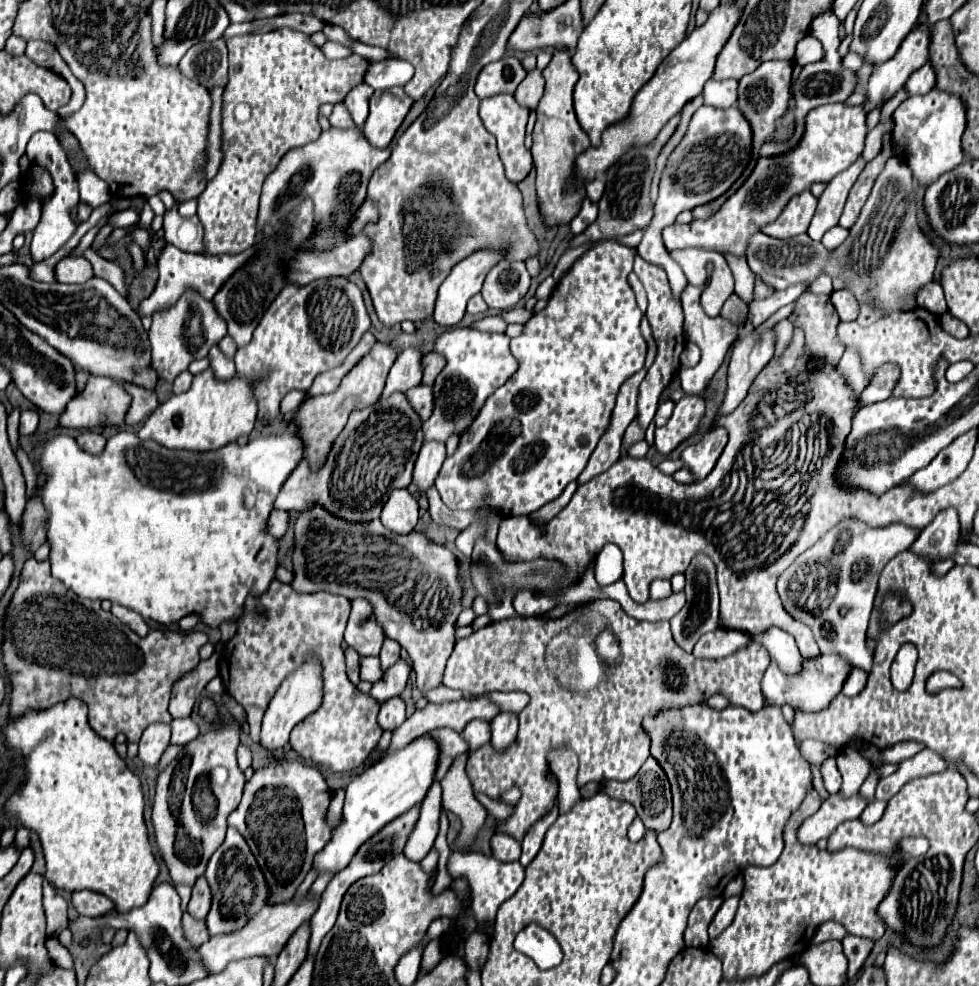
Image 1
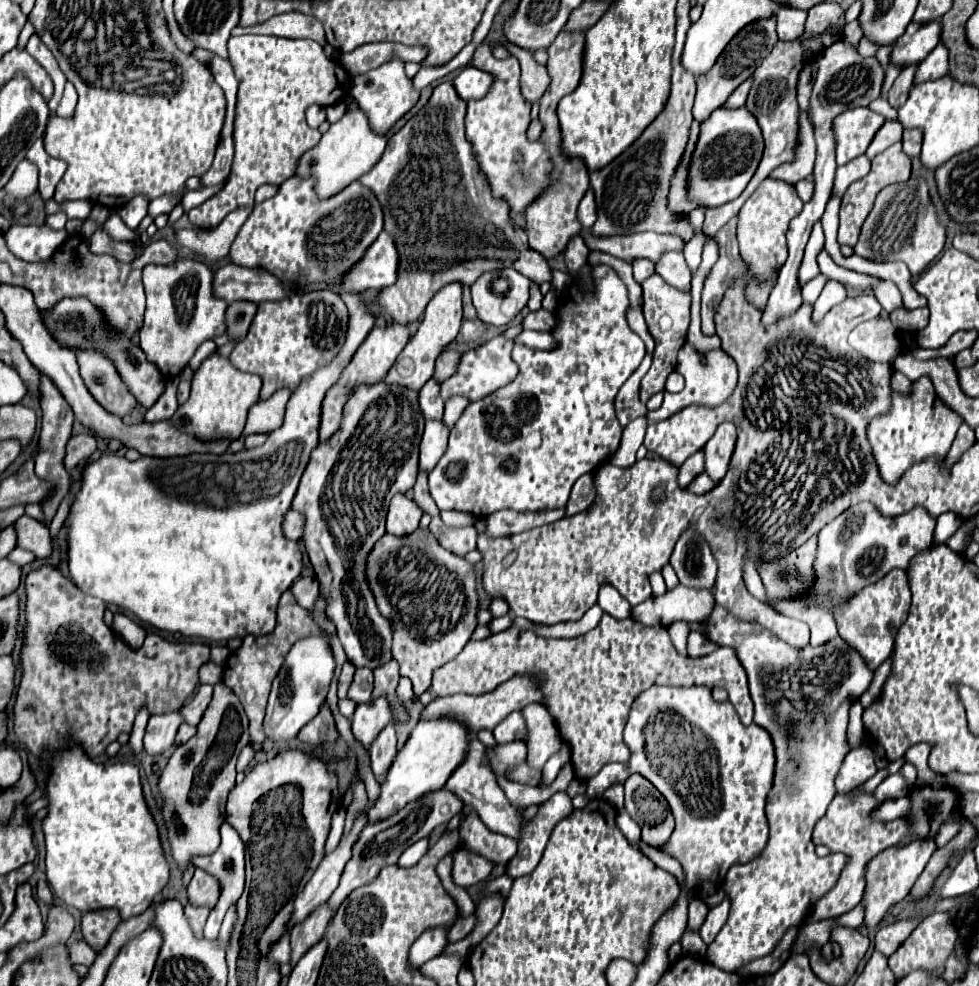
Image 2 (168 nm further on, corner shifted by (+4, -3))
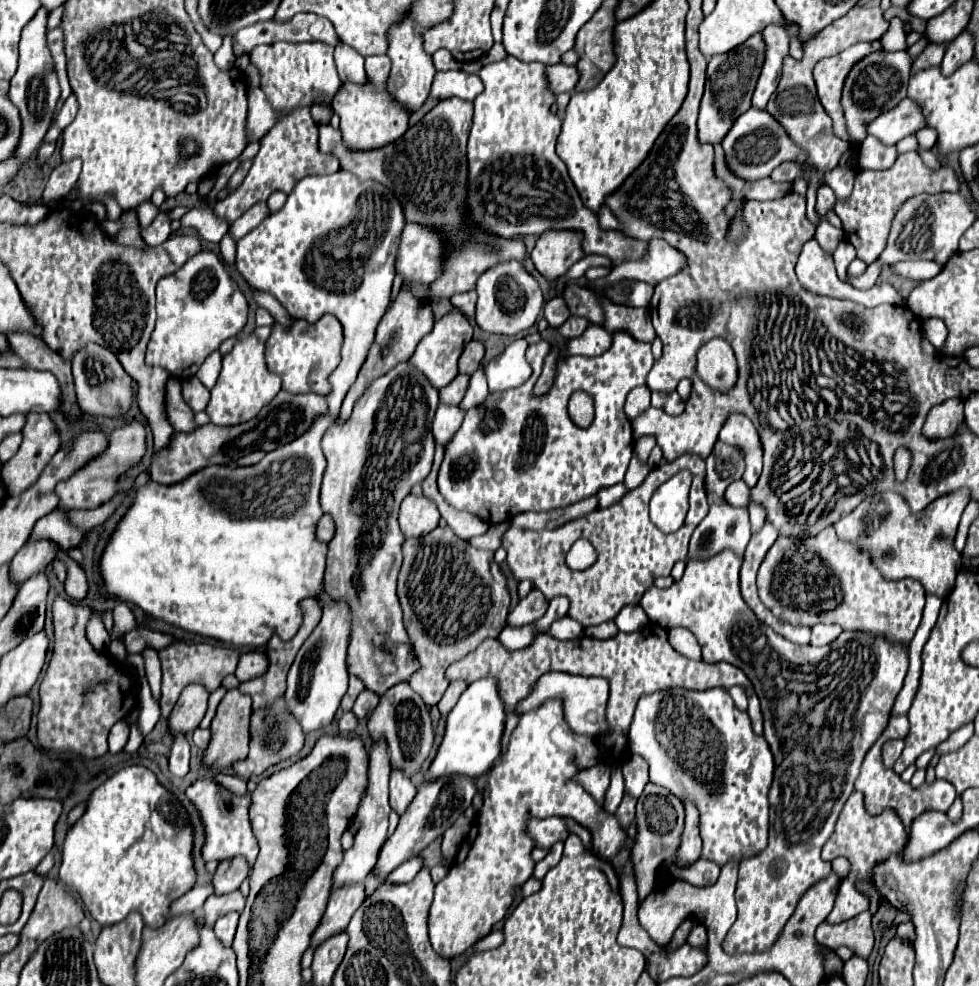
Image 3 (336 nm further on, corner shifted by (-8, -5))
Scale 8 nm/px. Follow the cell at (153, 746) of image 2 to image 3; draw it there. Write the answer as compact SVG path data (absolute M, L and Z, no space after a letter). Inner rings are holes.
M188 684L182 690L168 720L172 734L186 734L200 724L208 708L208 696L210 692L200 684Z

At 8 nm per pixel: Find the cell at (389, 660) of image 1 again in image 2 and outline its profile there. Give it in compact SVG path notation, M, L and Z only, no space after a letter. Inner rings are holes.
M390 660L388 664L380 666L374 670L374 694L372 698L376 696L382 696L382 694L388 694L390 696L390 702L394 706L394 712L398 714L400 720L406 720L406 712L402 710L402 704L400 700L396 698L396 686L398 686L398 678L400 678L400 672L398 672L398 662L396 660Z

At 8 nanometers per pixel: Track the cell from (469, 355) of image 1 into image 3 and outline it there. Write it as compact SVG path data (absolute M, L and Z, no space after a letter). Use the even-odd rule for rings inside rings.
M524 338L514 340L498 358L494 358L486 366L486 378L488 378L490 392L502 392L508 388L516 388L530 378L532 368L528 366L524 358L526 348L528 348L528 342Z

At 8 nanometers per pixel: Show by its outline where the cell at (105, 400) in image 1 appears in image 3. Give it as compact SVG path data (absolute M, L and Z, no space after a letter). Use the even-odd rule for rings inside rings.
M132 418L128 424L124 424L122 428L116 428L110 434L108 447L100 456L96 456L71 478L56 486L56 494L60 496L60 506L64 506L66 510L90 510L100 504L106 504L118 492L118 480L128 470L138 466L144 454L146 454L146 430L140 420Z

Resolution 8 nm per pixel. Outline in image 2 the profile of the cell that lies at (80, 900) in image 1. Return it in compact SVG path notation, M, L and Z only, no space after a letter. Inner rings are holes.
M110 908L84 912L82 914L82 934L84 934L84 940L98 952L100 948L104 948L104 944L110 938L110 934L120 924L120 920L122 920L120 914L116 910L110 910Z

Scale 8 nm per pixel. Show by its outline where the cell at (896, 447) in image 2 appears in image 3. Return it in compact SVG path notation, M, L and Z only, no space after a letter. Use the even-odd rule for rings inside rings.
M898 448L896 456L894 456L894 462L896 462L896 478L898 480L904 480L906 474L908 474L908 466L910 466L910 454L906 448Z

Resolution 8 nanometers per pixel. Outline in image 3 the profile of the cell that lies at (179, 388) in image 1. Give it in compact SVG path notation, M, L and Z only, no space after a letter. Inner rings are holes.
M196 376L182 380L182 396L184 396L184 402L186 402L194 412L206 410L208 400L210 400L208 388L206 388Z

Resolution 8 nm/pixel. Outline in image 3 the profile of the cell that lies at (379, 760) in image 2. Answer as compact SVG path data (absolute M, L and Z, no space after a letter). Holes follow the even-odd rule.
M394 770L390 774L390 808L398 816L402 816L410 802L414 800L414 796L416 796L414 784L400 770Z

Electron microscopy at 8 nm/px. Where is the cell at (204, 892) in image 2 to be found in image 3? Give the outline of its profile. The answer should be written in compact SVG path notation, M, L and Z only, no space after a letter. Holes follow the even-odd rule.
M236 856L230 860L222 860L216 874L214 874L214 894L228 894L240 888L242 880L248 876L250 866L244 856Z

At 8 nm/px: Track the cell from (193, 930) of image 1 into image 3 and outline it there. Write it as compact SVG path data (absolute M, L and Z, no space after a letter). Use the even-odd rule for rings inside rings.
M236 890L236 892L230 892L230 894L222 894L222 896L212 894L206 902L208 902L208 914L218 920L220 916L224 916L228 912L242 912L246 900L240 894L240 890Z

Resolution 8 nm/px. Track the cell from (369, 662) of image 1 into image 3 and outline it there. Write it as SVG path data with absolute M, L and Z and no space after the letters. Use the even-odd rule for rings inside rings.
M362 690L360 696L358 696L356 702L354 702L352 712L354 712L354 716L356 716L358 720L362 720L362 718L366 718L366 716L378 706L378 702L380 702L380 698L376 698L376 694L372 694L370 690Z

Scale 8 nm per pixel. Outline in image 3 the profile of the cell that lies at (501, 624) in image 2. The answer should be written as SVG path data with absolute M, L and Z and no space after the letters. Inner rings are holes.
M556 596L556 598L550 600L550 606L548 606L546 614L544 614L540 620L536 620L534 624L536 624L538 628L548 628L554 620L564 618L564 616L568 614L568 610L570 610L570 600L568 600L566 596Z

